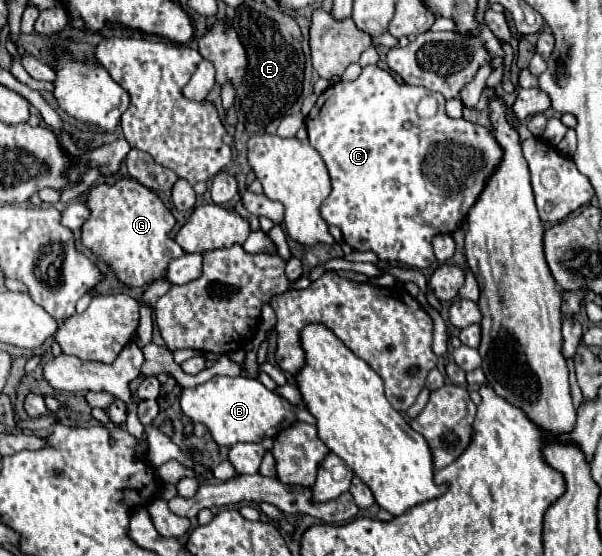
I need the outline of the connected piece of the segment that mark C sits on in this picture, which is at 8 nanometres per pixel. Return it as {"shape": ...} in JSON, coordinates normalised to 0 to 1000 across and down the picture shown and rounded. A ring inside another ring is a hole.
{"shape":[[[628,117],[605,121],[591,146],[565,146],[545,156],[508,210],[508,232],[515,261],[538,286],[551,322],[551,347],[532,372],[535,394],[545,405],[558,405],[588,451],[621,451],[635,469],[691,484],[704,484],[721,469],[721,423],[754,419],[764,408],[764,397],[777,387],[807,322],[834,286],[834,268],[814,232],[774,214],[744,210],[731,167],[711,164],[708,156],[664,153]],[[714,171],[728,182],[728,207],[701,214],[691,203],[691,189],[701,174]]]}

